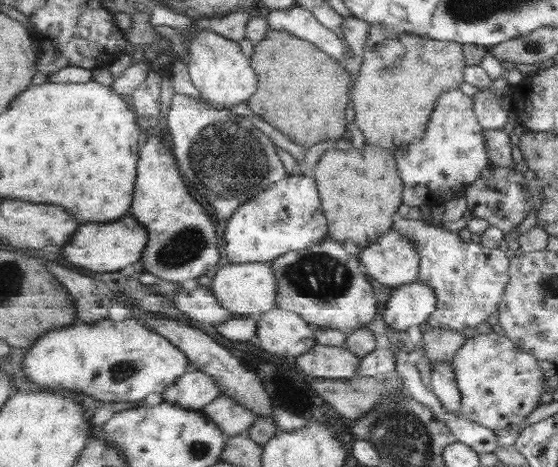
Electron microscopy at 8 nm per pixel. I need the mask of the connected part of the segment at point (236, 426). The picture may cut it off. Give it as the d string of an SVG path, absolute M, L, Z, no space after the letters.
M224 394L207 404L201 411L207 418L213 420L228 438L245 434L258 419L255 412L248 410L235 398Z

